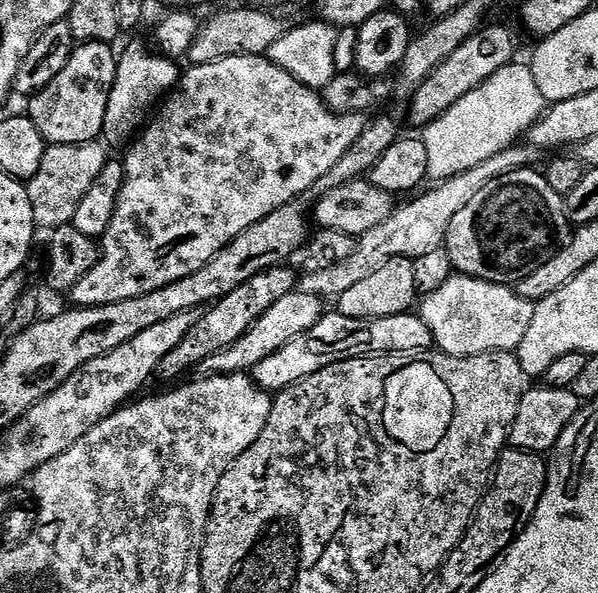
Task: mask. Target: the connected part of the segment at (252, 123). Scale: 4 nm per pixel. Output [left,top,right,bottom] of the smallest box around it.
[69,56,369,308]

